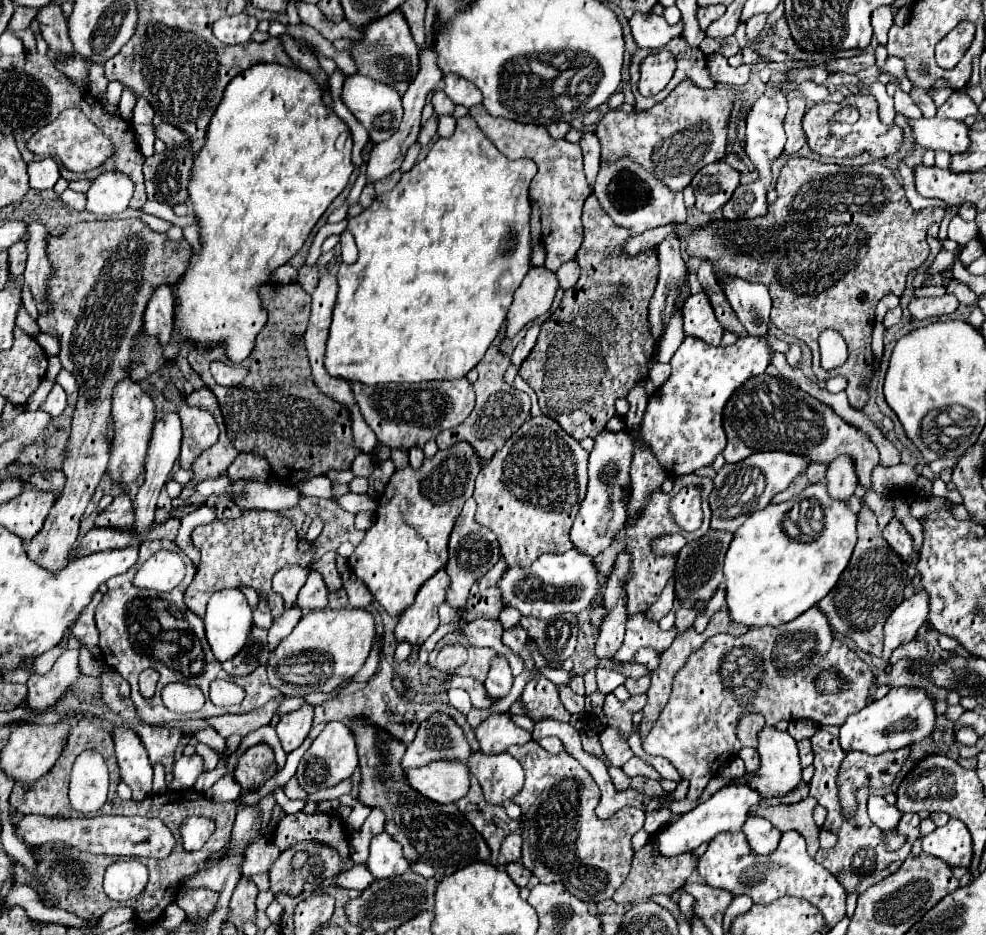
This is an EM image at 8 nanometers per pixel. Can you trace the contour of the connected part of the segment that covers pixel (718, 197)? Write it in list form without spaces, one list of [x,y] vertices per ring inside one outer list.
[[[719,160],[711,166],[703,166],[691,182],[697,198],[695,208],[701,212],[715,212],[723,208],[739,184],[741,174],[727,162]]]

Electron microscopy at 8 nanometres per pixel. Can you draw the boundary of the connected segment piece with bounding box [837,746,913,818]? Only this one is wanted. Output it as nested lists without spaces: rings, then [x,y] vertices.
[[[913,746],[907,748],[899,748],[893,752],[883,752],[879,756],[871,756],[871,754],[863,754],[859,750],[849,750],[845,752],[845,758],[841,762],[839,768],[839,776],[837,776],[837,790],[839,790],[839,804],[841,804],[841,814],[843,818],[853,818],[855,810],[857,810],[857,790],[859,788],[869,788],[869,790],[881,790],[881,788],[889,788],[895,778],[899,776],[905,760],[909,758]]]

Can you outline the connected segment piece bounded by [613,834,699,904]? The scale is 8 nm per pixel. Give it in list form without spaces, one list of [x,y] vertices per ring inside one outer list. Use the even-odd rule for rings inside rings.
[[[651,834],[651,840],[639,852],[635,852],[631,872],[629,872],[627,880],[619,886],[619,890],[613,894],[613,900],[621,902],[621,904],[625,904],[625,902],[639,904],[639,902],[647,900],[651,894],[671,896],[685,884],[685,880],[691,876],[691,872],[697,868],[697,864],[699,864],[699,856],[695,852],[679,854],[673,858],[661,858],[661,854],[655,854],[655,836]]]

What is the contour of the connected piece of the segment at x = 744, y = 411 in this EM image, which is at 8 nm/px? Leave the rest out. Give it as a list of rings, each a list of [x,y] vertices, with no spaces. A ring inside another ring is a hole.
[[[769,374],[749,378],[741,388],[733,392],[723,410],[723,426],[727,434],[727,448],[723,450],[723,458],[727,464],[741,462],[753,452],[763,450],[803,454],[811,458],[811,462],[831,462],[841,454],[849,454],[855,460],[859,484],[865,488],[871,484],[873,466],[879,464],[879,450],[867,434],[845,422],[829,406],[817,402],[801,388]],[[805,400],[811,400],[811,406]]]

